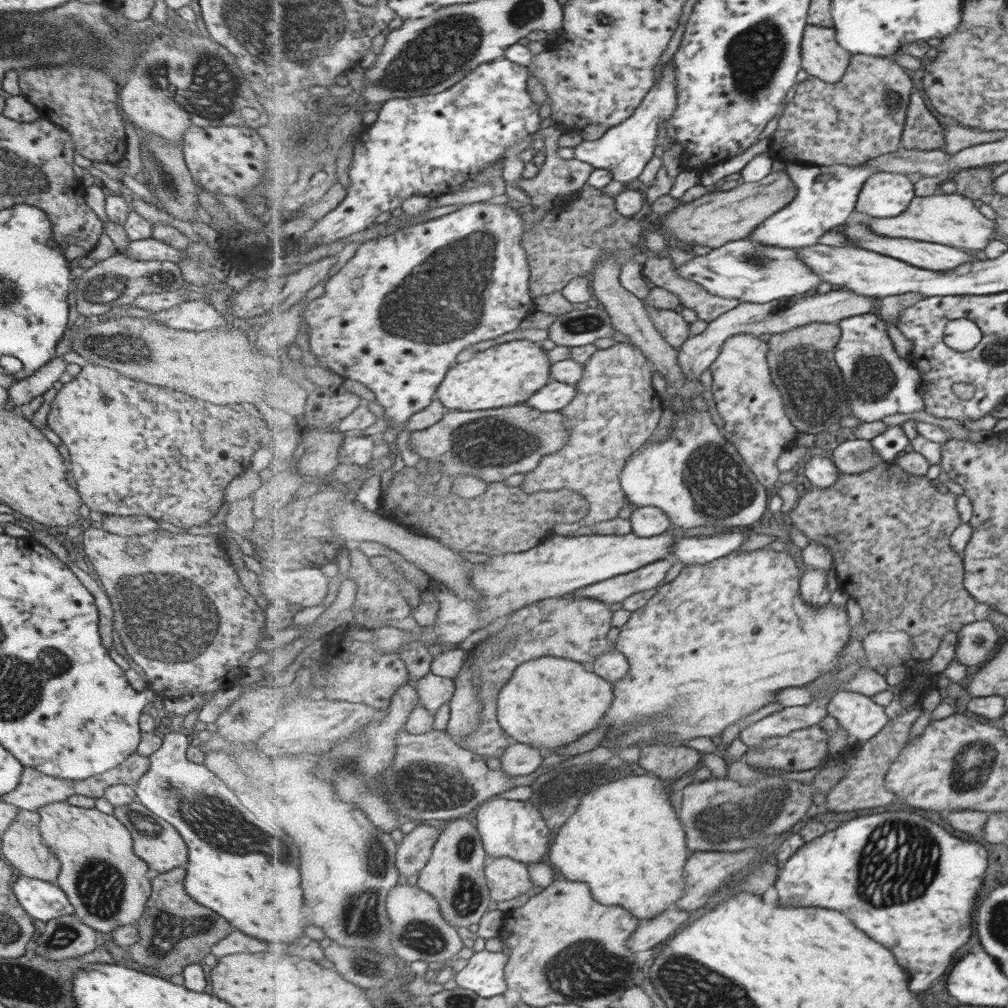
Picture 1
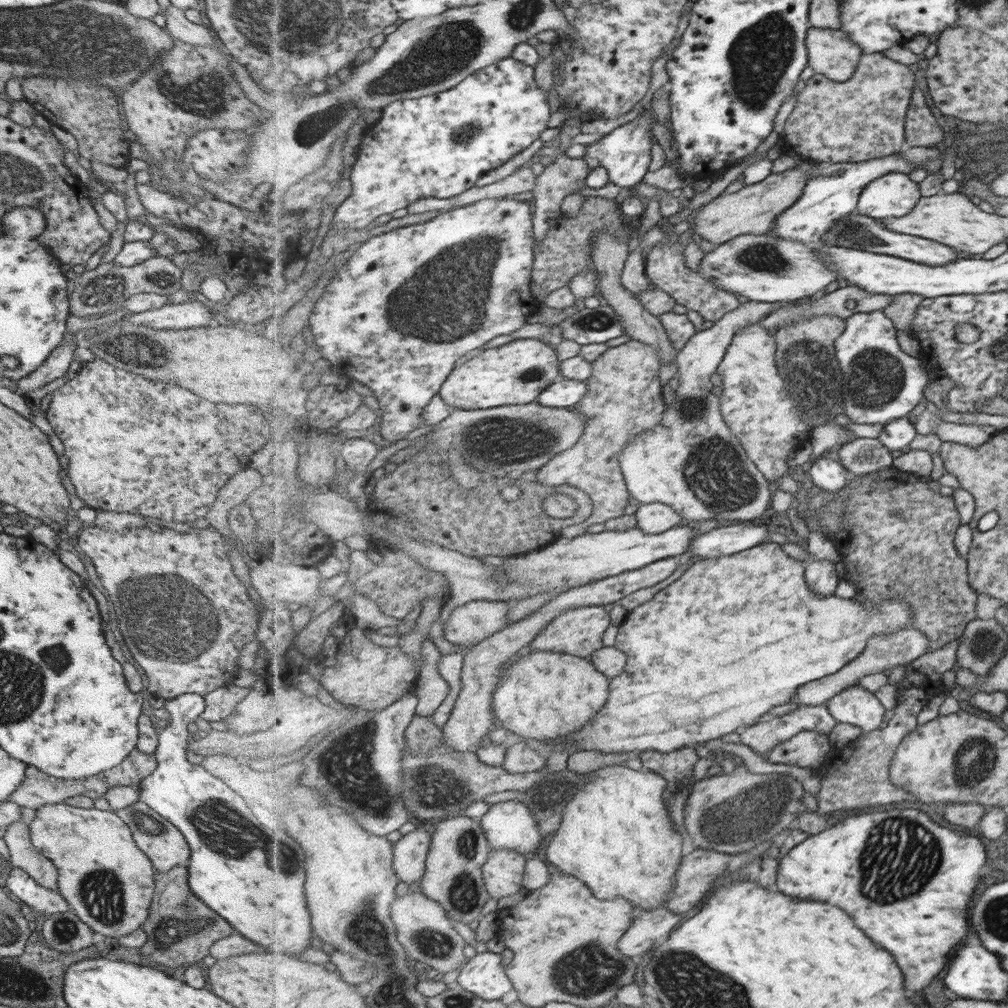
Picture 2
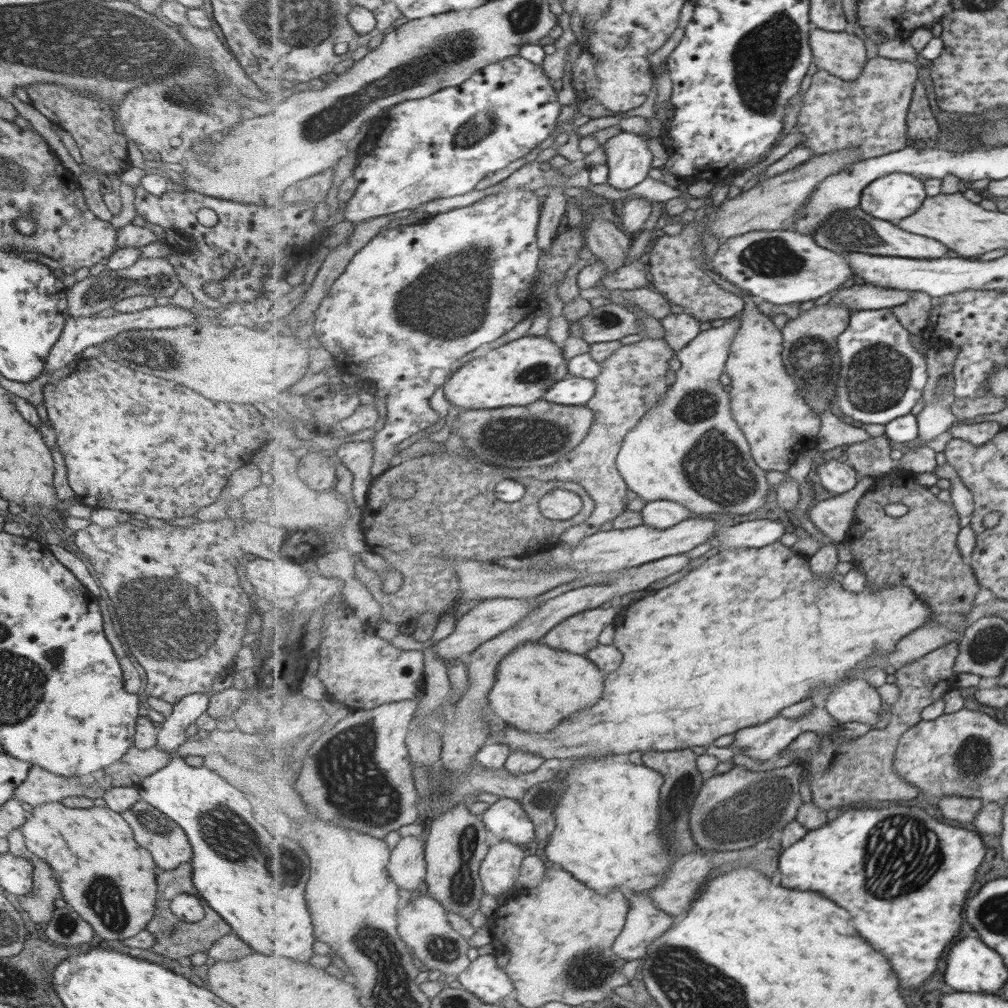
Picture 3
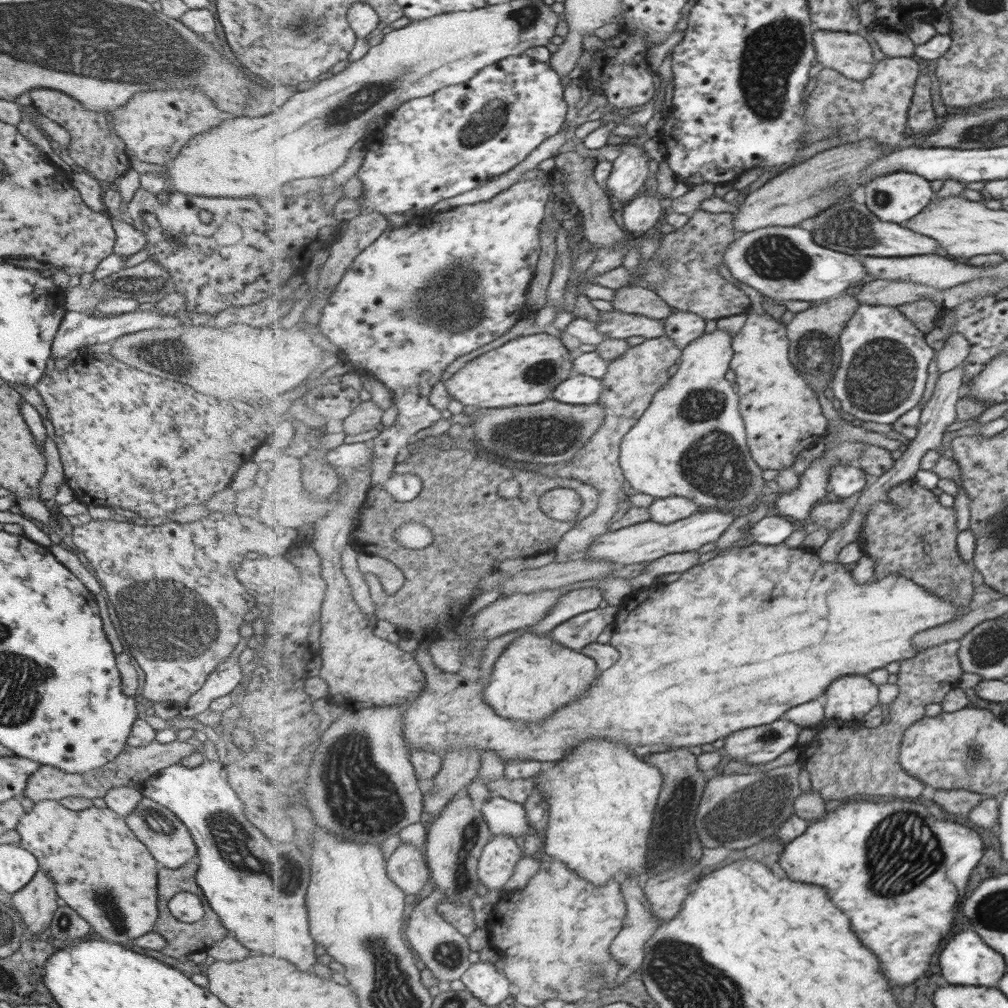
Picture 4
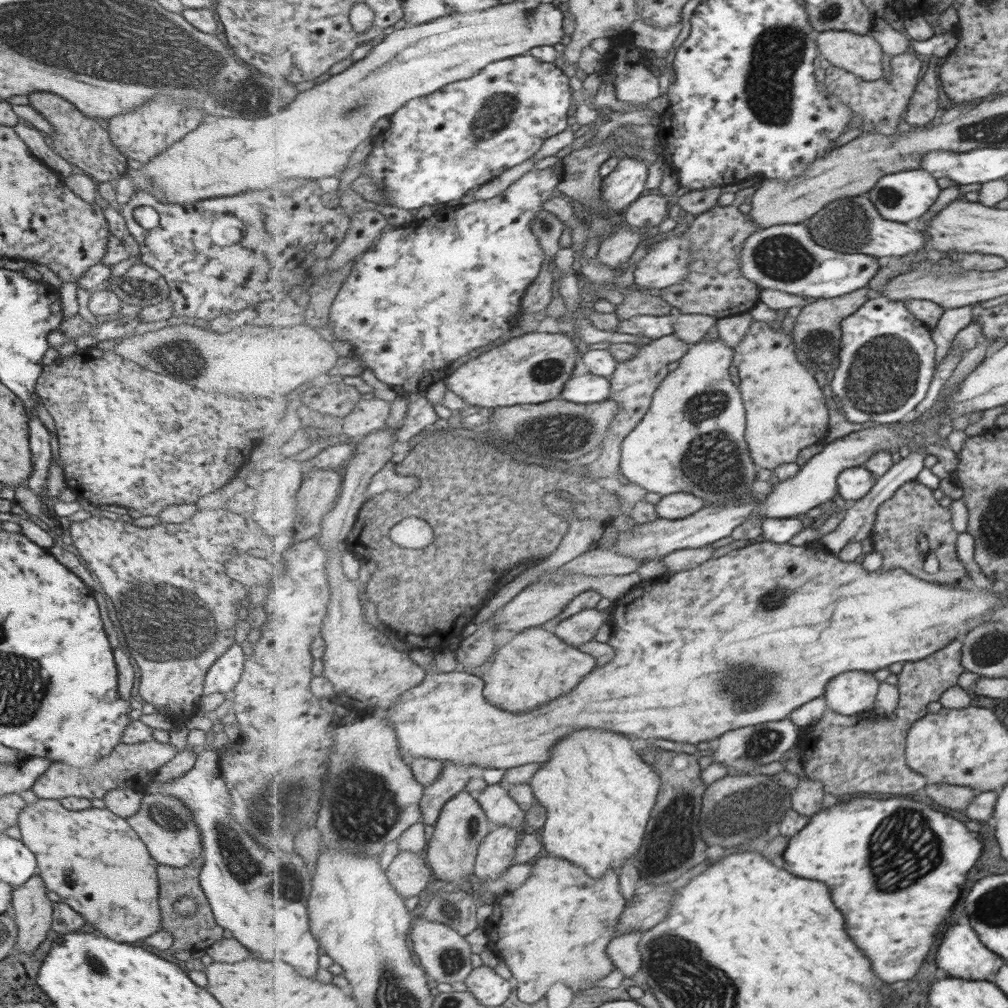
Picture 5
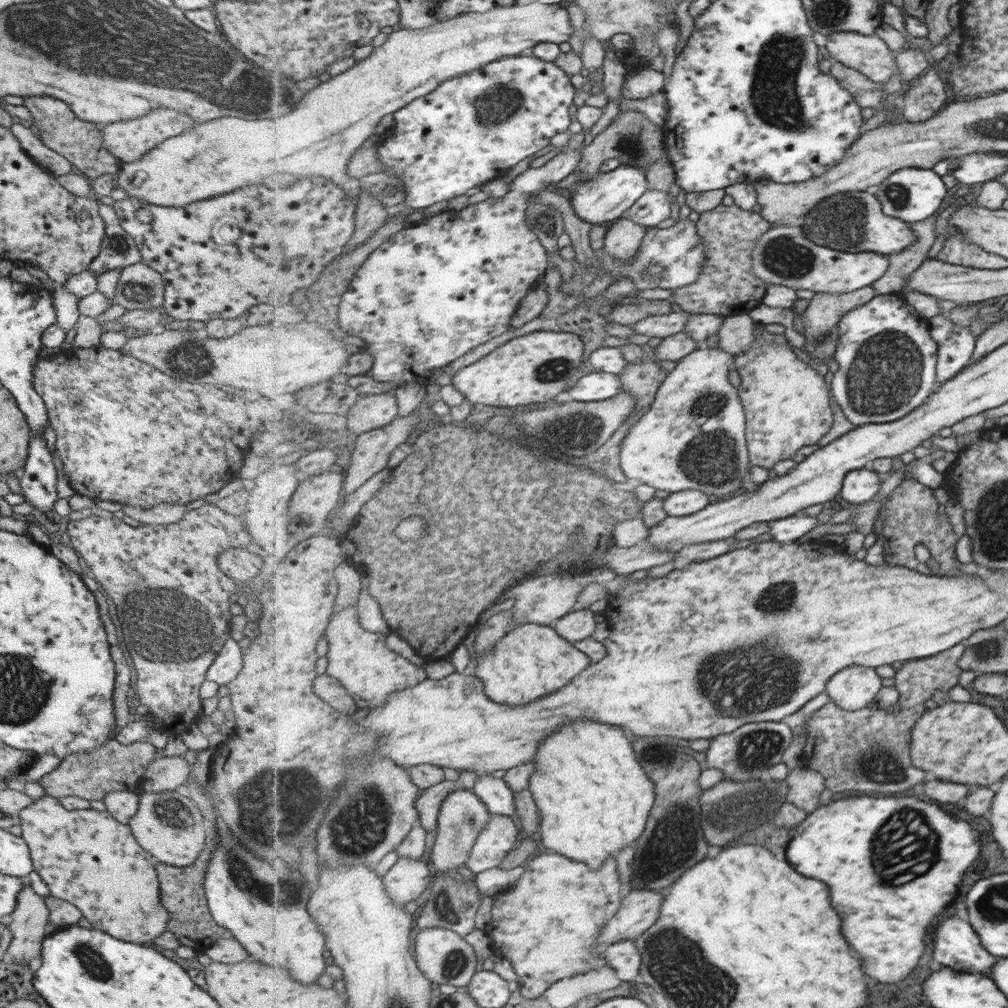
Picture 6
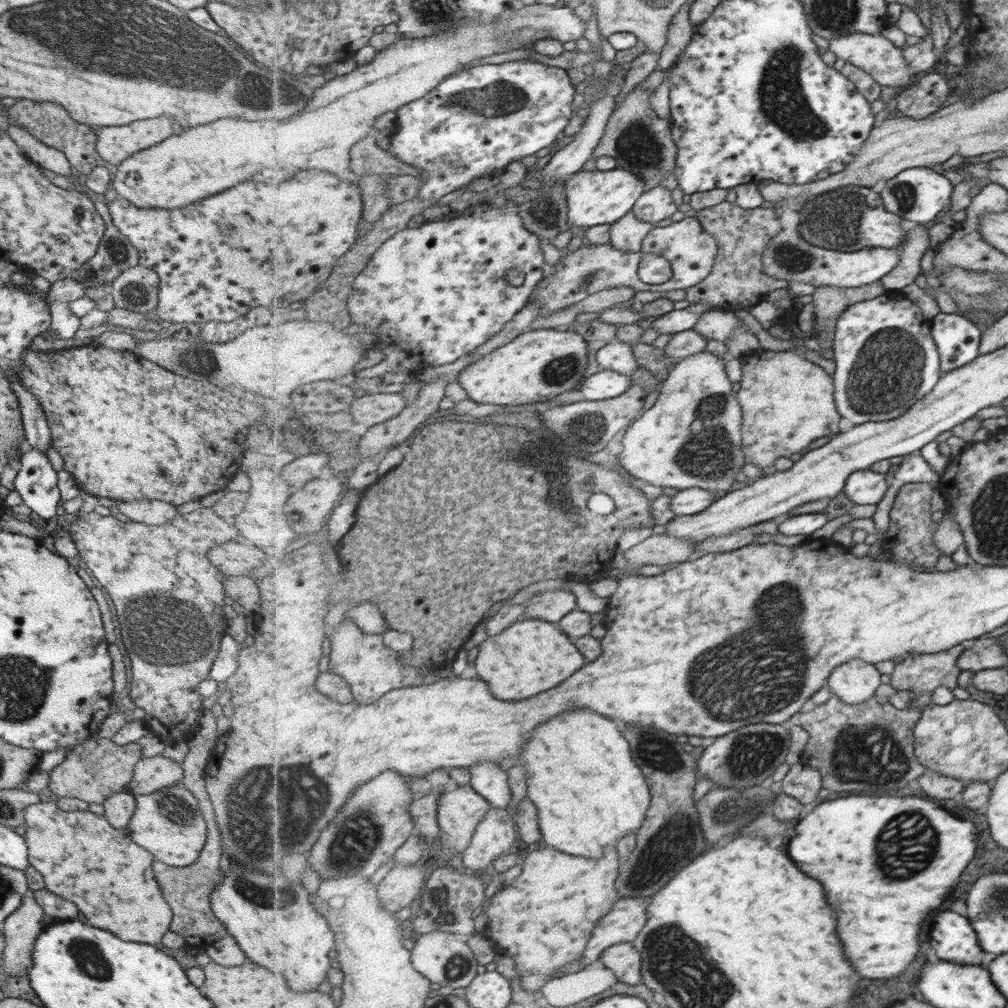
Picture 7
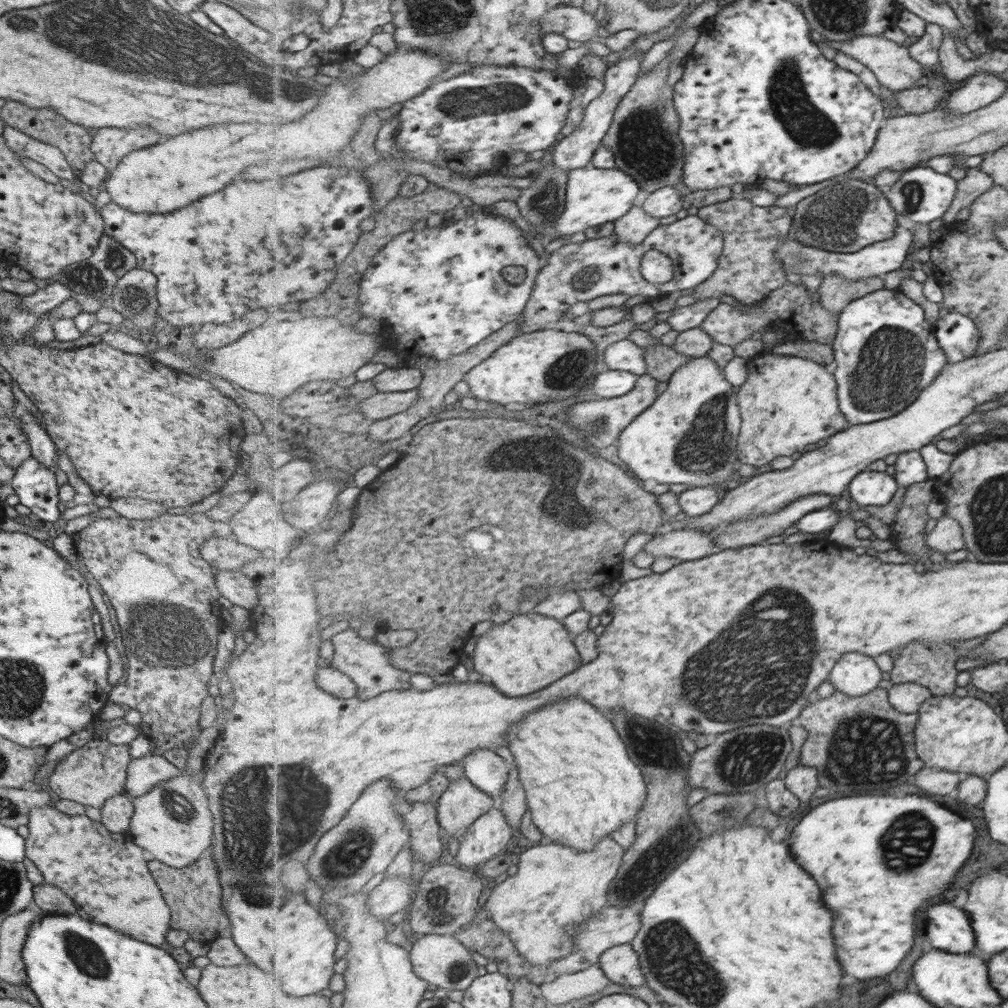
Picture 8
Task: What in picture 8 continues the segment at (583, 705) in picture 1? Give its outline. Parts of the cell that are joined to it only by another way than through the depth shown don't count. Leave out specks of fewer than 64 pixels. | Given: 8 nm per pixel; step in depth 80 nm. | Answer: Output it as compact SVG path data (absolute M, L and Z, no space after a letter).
M518 612L503 625L492 626L477 640L472 660L474 670L507 697L543 691L583 664L578 645L562 621L535 612Z

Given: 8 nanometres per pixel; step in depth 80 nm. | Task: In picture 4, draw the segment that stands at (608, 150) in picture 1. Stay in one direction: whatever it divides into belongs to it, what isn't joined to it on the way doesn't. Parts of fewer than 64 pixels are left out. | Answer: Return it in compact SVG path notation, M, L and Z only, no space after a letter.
M620 144L620 155L613 161L614 167L610 177L605 181L607 187L612 192L612 199L616 204L620 202L631 202L635 200L635 194L643 188L646 180L651 174L649 170L649 156L643 149L642 145L637 144Z

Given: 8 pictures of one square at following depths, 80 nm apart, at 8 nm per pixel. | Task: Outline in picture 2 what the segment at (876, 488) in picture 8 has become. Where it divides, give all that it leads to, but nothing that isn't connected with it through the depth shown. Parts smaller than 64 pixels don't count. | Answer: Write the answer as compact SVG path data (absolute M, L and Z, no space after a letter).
M824 455L810 466L808 474L814 485L821 490L839 492L849 484L853 474L840 462L835 461L830 455Z

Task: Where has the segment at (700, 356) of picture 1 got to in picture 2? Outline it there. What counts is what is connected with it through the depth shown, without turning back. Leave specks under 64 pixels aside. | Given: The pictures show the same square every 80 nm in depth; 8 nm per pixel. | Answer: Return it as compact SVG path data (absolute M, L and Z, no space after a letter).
M849 284L837 285L820 299L802 304L747 301L712 327L695 334L690 343L678 352L677 397L664 412L663 422L652 430L642 432L628 444L620 457L632 499L642 505L662 503L672 506L684 520L693 522L716 519L722 524L725 519L743 522L761 518L773 496L769 490L771 484L747 456L742 441L728 427L720 397L710 394L713 390L711 376L718 371L735 336L752 324L778 330L803 318L824 314L848 319L859 312L883 311L893 299L893 294L875 294Z

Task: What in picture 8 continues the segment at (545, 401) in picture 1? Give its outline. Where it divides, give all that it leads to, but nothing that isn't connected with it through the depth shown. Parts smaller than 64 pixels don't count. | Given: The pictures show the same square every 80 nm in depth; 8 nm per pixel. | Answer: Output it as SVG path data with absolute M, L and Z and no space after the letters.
M610 369L599 373L591 385L591 393L598 399L615 398L631 392L640 375L627 370Z

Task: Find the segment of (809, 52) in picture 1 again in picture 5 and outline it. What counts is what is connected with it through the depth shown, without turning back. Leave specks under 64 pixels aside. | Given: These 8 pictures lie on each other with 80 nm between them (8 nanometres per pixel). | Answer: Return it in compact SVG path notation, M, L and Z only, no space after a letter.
M832 30L820 32L818 48L831 65L856 74L863 80L883 78L883 47L871 34Z

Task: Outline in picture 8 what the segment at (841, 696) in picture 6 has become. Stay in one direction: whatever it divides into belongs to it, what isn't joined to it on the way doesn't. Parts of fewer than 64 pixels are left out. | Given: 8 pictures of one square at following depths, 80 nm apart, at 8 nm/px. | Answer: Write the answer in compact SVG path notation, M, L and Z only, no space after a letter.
M847 652L834 666L829 680L836 691L859 697L869 695L880 687L883 671L879 668L876 657Z

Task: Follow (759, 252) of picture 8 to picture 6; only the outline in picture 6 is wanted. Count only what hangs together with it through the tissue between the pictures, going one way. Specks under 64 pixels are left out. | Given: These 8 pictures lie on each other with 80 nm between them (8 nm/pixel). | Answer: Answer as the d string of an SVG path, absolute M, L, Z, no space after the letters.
M720 205L718 208L707 213L700 214L699 220L696 222L697 231L703 237L703 241L709 246L705 250L705 264L699 272L697 282L687 285L683 288L672 289L672 302L680 306L682 311L691 314L723 314L730 317L731 315L740 315L753 310L755 306L762 303L763 297L768 293L768 288L773 284L765 283L765 281L753 275L753 257L752 251L755 250L757 242L761 240L763 234L767 234L773 229L773 223L765 221L761 212L750 212L739 208L739 206L731 205L731 208Z

